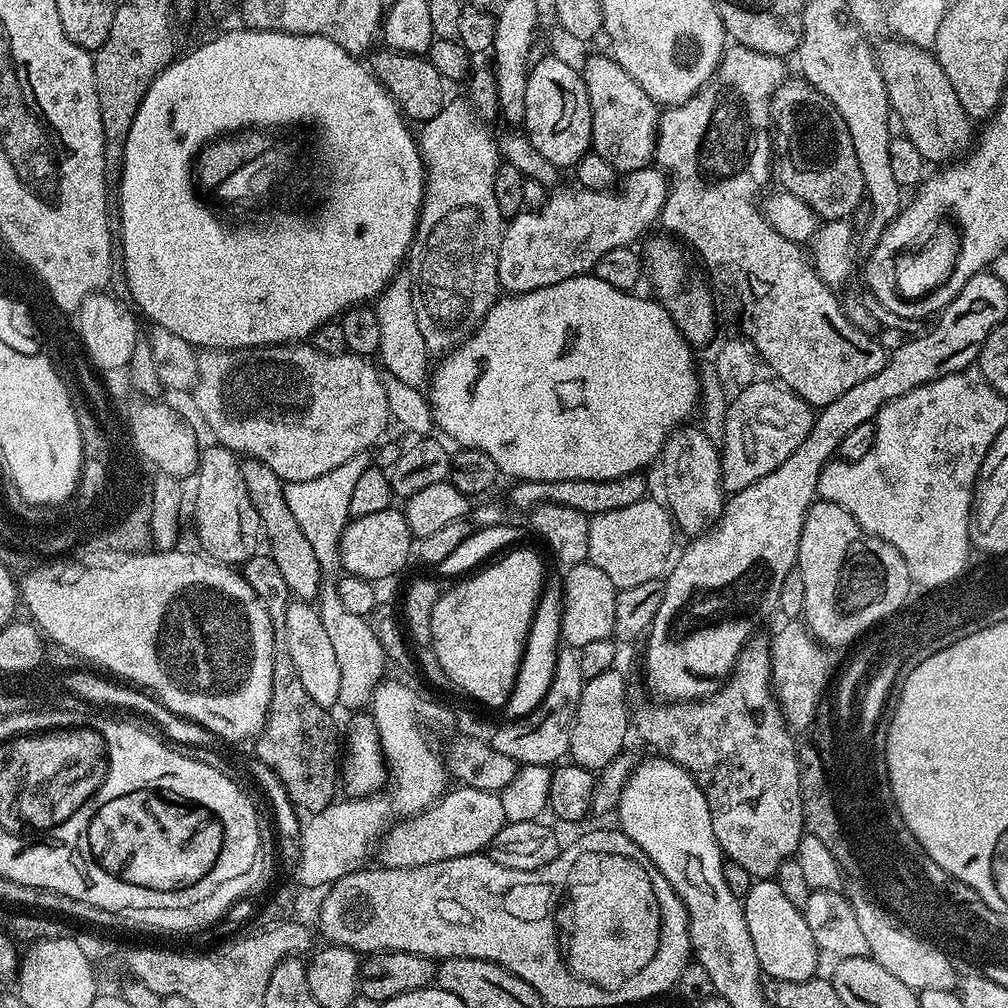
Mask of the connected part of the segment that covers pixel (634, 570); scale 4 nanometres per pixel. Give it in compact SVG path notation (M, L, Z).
M645 498L634 502L634 506L622 506L622 510L610 510L606 514L598 514L588 521L590 530L588 560L610 577L610 582L614 582L617 590L639 586L642 582L659 580L669 571L670 561L674 556L674 551L672 552L674 521L668 508L659 499L658 501L652 499Z

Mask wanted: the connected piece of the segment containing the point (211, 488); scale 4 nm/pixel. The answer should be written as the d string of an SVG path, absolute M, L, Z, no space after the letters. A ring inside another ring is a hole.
M213 443L212 448L205 447L200 454L200 466L195 473L196 480L196 536L200 539L199 547L211 559L217 560L219 564L229 566L242 566L252 556L257 555L259 546L262 544L262 529L258 510L250 502L250 494L246 494L246 482L242 482L242 470L237 453L231 452L229 448L223 448L218 443Z

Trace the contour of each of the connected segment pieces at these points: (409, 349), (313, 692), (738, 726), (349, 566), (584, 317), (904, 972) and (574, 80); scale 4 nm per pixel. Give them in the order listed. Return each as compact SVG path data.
M407 265L401 267L396 272L395 278L375 301L374 307L381 333L378 358L384 364L381 362L383 369L394 374L405 384L421 387L430 374L430 364L428 368L427 362L430 360L430 353L418 327L417 311L414 310L412 292L414 273L415 269L411 269Z
M292 602L284 611L282 621L282 644L286 647L287 656L294 662L294 670L298 670L298 678L302 678L302 686L314 702L331 709L339 698L339 686L342 674L338 674L338 658L334 655L334 645L326 634L326 626L322 626L319 607L312 602Z
M745 647L732 675L707 700L644 704L631 713L630 720L635 735L637 732L650 747L656 748L652 750L692 773L710 806L714 838L725 857L750 870L756 880L767 880L775 877L782 862L795 857L806 829L796 761L798 744L792 741L793 733L772 691L772 653L767 647L752 647Z
M393 506L378 510L378 514L366 514L349 519L340 536L339 567L347 575L357 576L368 581L376 581L387 575L402 573L404 563L414 552L414 537L406 522L403 511Z
M595 274L566 278L554 286L542 286L542 290L504 294L486 314L479 328L453 352L447 353L435 365L426 388L427 401L431 404L432 419L437 429L457 440L461 449L477 448L484 451L497 464L504 476L513 476L513 481L521 480L613 480L633 474L643 473L648 463L660 456L665 442L674 430L687 425L697 411L702 400L698 363L692 357L694 348L679 332L670 313L656 298L647 300L632 292L623 292L610 282L602 282Z
M864 896L852 900L852 908L858 914L859 926L866 937L868 956L917 993L922 990L955 989L958 973L954 970L949 954L931 940L925 940L911 928L897 922L879 903L869 900Z
M544 56L540 61L529 67L528 81L526 82L526 114L524 115L523 131L534 149L542 154L548 162L559 170L575 169L576 165L590 152L592 146L592 111L588 90L589 81L585 80L581 69L567 64L560 56Z

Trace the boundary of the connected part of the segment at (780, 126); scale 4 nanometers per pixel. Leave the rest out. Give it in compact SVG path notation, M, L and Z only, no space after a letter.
M803 78L785 79L784 83L776 89L776 93L772 95L772 122L774 125L774 164L778 169L778 180L782 183L783 191L794 194L798 198L802 198L802 202L806 202L806 206L810 206L815 210L817 217L821 221L827 222L829 220L848 220L851 217L851 212L861 203L865 203L866 195L864 190L861 167L858 164L857 155L854 152L854 145L851 142L850 130L847 129L846 122L843 121L842 115L831 104L830 100L824 97L812 84L809 84Z

